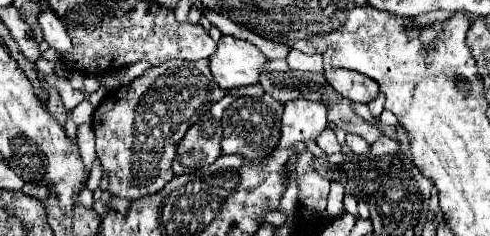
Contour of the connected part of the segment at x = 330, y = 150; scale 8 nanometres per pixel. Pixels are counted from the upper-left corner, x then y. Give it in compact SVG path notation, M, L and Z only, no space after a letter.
M325 129L321 135L319 135L319 139L317 139L317 145L327 153L327 155L333 155L333 153L339 153L341 151L341 145L339 145L339 141L337 141L337 137L335 137L335 133L333 133L333 129Z

